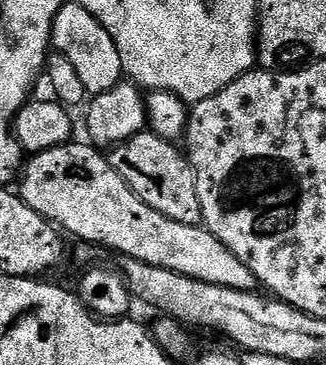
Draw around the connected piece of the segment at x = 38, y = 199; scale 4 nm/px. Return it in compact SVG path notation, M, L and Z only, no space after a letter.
M70 140L66 146L34 154L24 163L19 178L19 197L35 208L39 216L52 222L66 235L74 234L81 238L77 240L94 247L106 246L121 254L122 259L143 260L143 264L155 264L155 268L167 268L223 288L258 289L255 272L251 272L251 268L247 268L247 264L243 264L243 260L239 260L239 256L235 256L235 252L231 252L227 244L206 230L204 225L179 224L179 220L155 212L155 208L139 200L127 180L115 172L108 157L98 147L77 141Z

